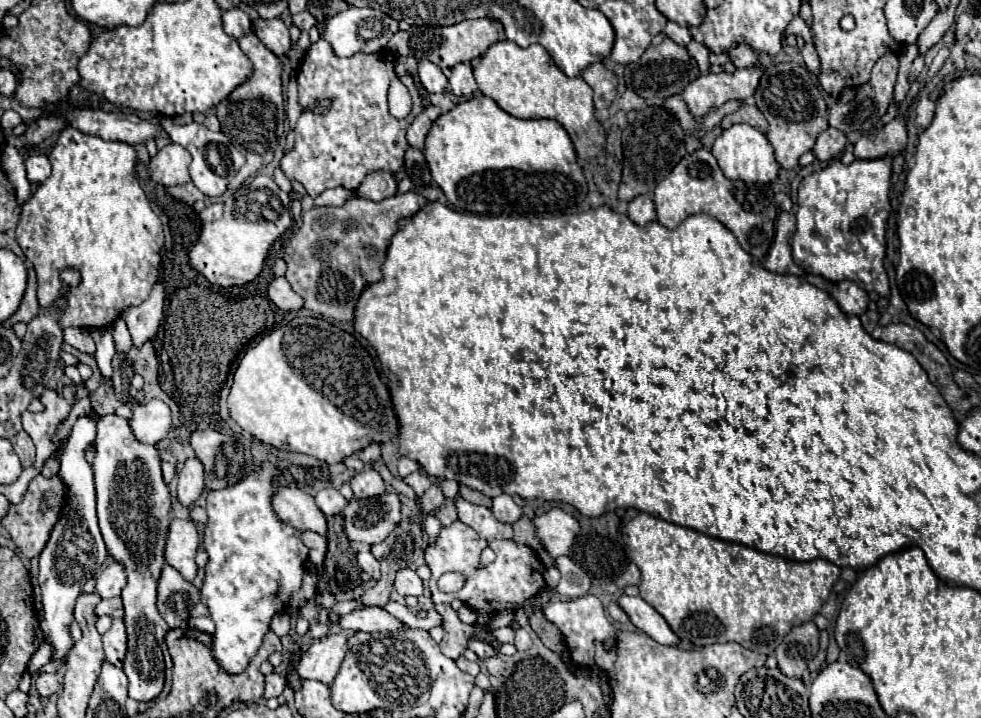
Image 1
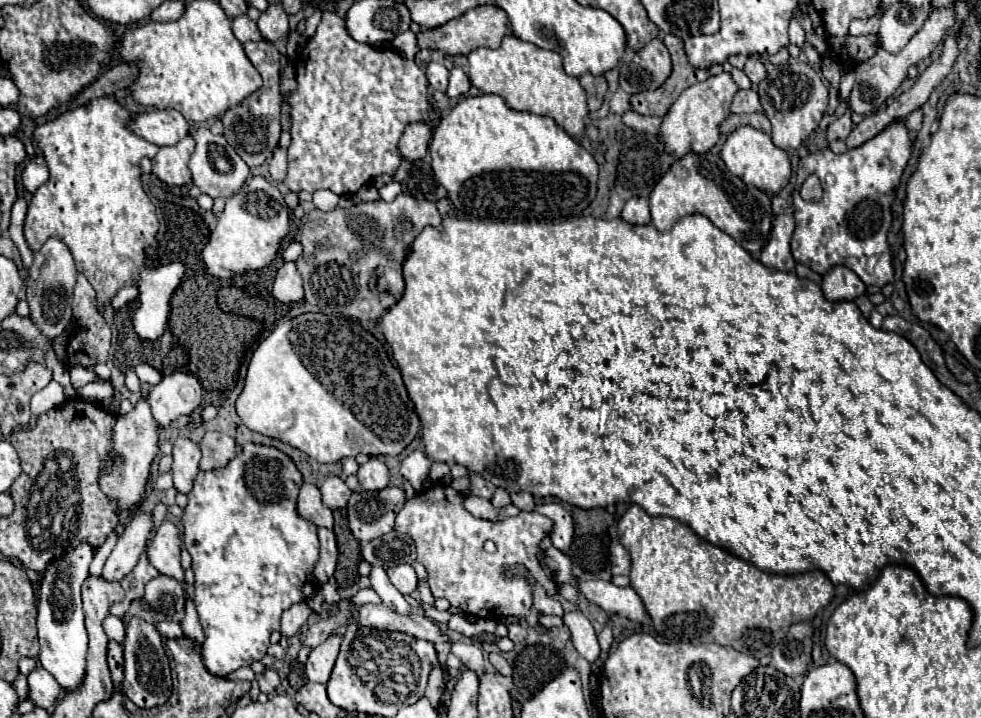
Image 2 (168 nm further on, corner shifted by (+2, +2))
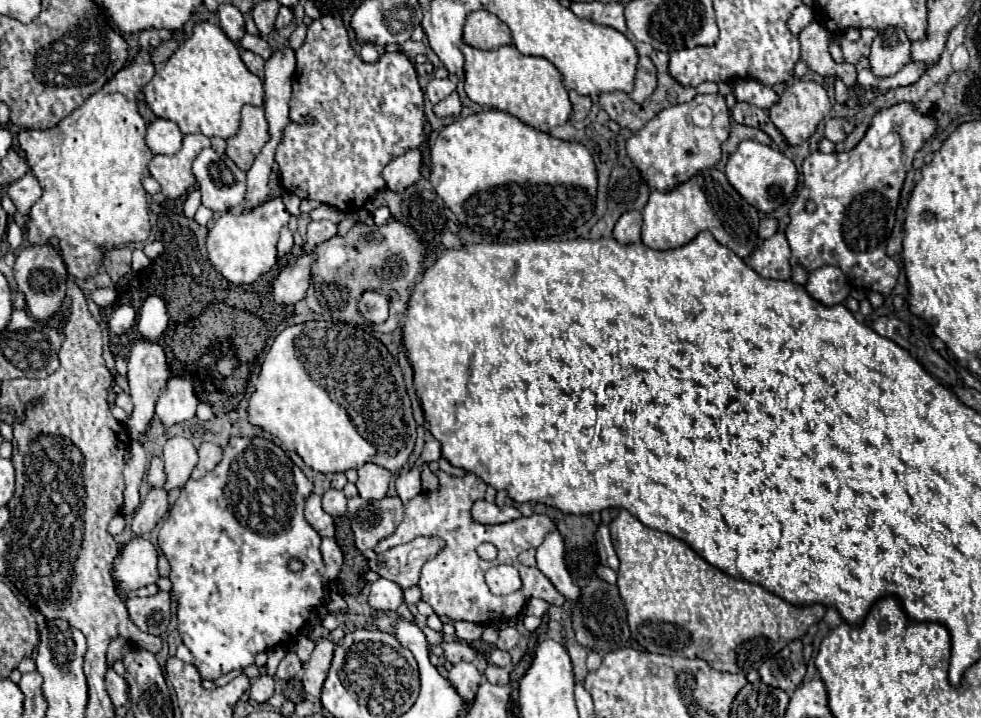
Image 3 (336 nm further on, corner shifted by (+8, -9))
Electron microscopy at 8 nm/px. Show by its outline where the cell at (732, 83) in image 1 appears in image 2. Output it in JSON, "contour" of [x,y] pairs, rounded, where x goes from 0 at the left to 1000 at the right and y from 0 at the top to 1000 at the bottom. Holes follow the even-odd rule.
{"contour":[[[734,102],[730,107],[722,107],[718,116],[709,116],[693,130],[693,135],[685,143],[681,157],[675,163],[673,194],[677,208],[685,221],[693,221],[701,213],[720,213],[734,194],[734,171],[744,160],[744,143],[750,132],[752,118],[746,113],[744,102]]]}

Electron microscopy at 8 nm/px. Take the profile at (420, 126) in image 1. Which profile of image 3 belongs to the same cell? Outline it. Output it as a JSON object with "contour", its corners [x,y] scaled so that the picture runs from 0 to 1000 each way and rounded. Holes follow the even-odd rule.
{"contour":[[[420,206],[418,212],[402,220],[398,228],[393,228],[393,234],[389,240],[393,259],[402,267],[410,267],[412,262],[426,253],[428,226],[430,226],[430,214],[426,206]]]}

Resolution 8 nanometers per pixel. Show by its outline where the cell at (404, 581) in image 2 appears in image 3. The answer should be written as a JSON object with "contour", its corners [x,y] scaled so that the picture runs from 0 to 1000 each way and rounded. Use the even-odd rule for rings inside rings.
{"contour":[[[385,805],[379,813],[377,822],[377,833],[375,833],[377,844],[383,850],[393,850],[393,852],[402,852],[410,838],[412,838],[412,822],[408,813],[393,808],[393,805]]]}

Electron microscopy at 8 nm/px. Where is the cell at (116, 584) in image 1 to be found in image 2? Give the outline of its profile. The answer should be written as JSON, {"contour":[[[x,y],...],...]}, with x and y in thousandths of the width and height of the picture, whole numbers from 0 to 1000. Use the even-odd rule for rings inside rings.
{"contour":[[[139,714],[130,731],[126,731],[126,740],[120,748],[118,762],[114,765],[112,776],[108,779],[104,804],[108,809],[124,809],[141,784],[149,753],[155,742],[157,720],[153,714]]]}

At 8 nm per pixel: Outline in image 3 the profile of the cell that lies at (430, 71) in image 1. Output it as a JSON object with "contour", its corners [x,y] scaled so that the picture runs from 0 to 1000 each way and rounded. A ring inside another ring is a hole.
{"contour":[[[438,109],[436,114],[436,123],[434,123],[434,136],[440,142],[440,145],[446,145],[449,139],[453,139],[461,125],[465,125],[463,114],[459,109]]]}

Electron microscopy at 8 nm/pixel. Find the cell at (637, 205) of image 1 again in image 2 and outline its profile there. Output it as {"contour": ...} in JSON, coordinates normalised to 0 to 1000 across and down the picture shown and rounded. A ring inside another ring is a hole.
{"contour":[[[644,274],[636,291],[634,291],[634,305],[644,313],[661,313],[663,311],[663,286],[661,277],[656,274]]]}

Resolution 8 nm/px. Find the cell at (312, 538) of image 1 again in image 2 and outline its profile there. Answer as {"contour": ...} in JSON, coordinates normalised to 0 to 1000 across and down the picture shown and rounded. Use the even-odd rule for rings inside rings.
{"contour":[[[326,734],[324,748],[326,748],[326,781],[320,792],[320,801],[326,812],[332,812],[340,801],[340,792],[345,787],[345,759],[338,737]]]}

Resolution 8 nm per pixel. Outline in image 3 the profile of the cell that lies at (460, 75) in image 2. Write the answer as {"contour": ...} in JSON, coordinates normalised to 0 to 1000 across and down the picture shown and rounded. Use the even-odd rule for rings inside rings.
{"contour":[[[461,128],[457,136],[453,136],[451,142],[446,142],[444,148],[442,148],[442,156],[446,159],[446,162],[467,162],[469,159],[469,136],[467,136],[467,131],[465,128]]]}

